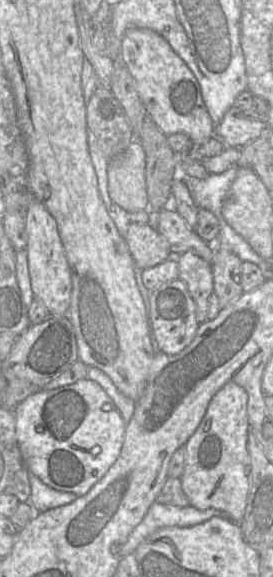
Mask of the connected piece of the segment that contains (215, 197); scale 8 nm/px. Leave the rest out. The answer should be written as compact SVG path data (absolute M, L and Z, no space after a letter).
M232 166L219 174L209 174L206 178L192 180L191 195L199 208L222 217L222 208L239 167Z

